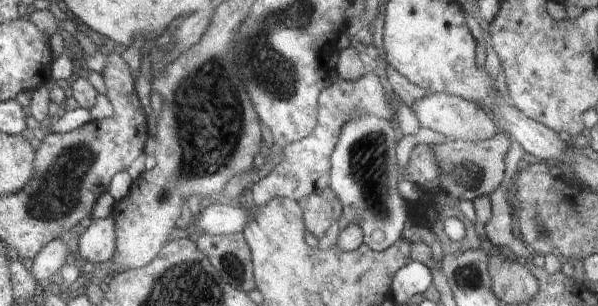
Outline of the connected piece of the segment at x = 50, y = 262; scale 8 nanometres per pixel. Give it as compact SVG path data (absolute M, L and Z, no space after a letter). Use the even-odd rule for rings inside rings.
M60 238L50 241L45 249L32 259L33 266L30 267L29 271L35 281L40 284L51 281L52 275L59 272L63 264L66 263L67 254L67 245L62 243Z

